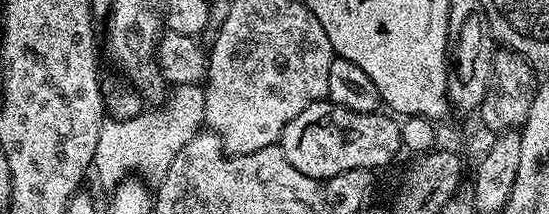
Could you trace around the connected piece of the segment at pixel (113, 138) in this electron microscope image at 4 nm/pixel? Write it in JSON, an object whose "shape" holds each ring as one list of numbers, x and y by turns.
{"shape":[[200,84,179,86,171,93,159,111,145,111,130,120,108,118,101,124,92,166,95,175,110,183,122,182,130,175,142,175,149,183,160,182,176,154,205,122,205,90]]}

